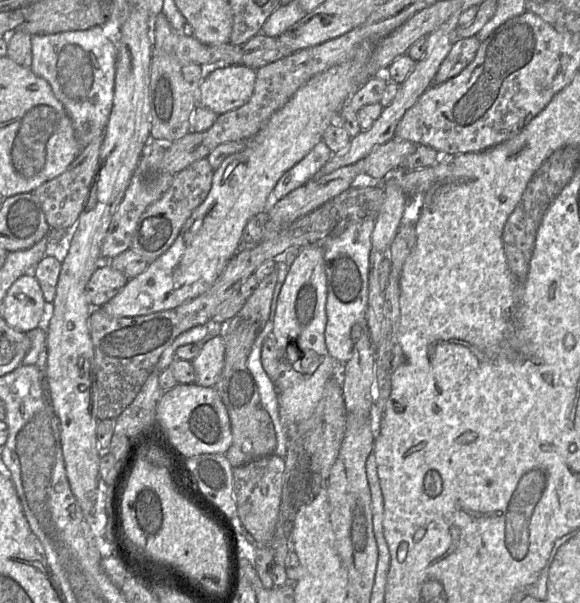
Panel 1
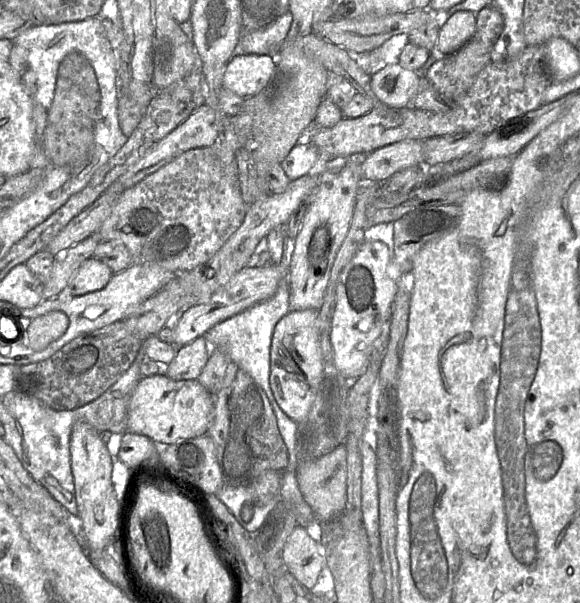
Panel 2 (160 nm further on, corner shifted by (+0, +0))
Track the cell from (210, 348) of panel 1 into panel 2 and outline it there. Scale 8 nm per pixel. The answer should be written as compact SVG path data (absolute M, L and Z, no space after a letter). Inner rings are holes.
M204 337L195 338L190 343L177 347L165 375L173 380L197 380L208 359L207 340Z

